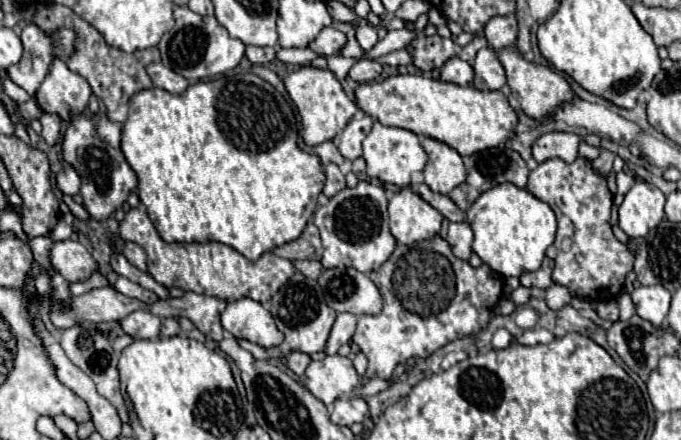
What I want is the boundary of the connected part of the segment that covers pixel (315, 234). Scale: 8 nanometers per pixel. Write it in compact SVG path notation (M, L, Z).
M307 222L303 234L293 240L293 242L287 242L279 248L273 250L275 256L281 256L285 260L321 260L323 256L323 246L321 246L321 240L319 240L319 230L313 222Z

